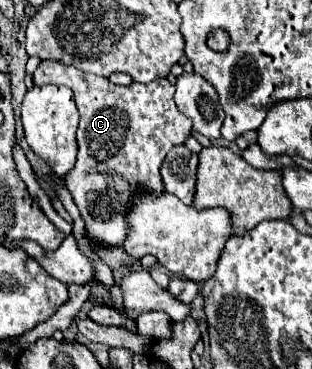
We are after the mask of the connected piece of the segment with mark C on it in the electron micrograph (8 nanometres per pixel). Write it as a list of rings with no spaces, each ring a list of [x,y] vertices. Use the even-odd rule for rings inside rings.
[[[42,61],[34,73],[34,85],[48,85],[48,83],[70,87],[80,111],[78,161],[74,165],[74,171],[66,175],[66,185],[86,223],[84,239],[88,241],[92,253],[96,253],[98,247],[122,247],[122,239],[126,239],[126,203],[130,203],[130,195],[134,195],[130,187],[138,183],[144,187],[144,191],[150,191],[150,195],[162,195],[164,191],[160,177],[162,161],[174,145],[182,145],[190,137],[192,121],[178,111],[174,103],[176,89],[174,85],[170,85],[168,79],[158,79],[152,83],[132,83],[128,87],[122,87],[110,83],[106,77],[82,73],[74,65],[62,65],[58,61]],[[110,179],[114,179],[116,183],[108,185]]]

